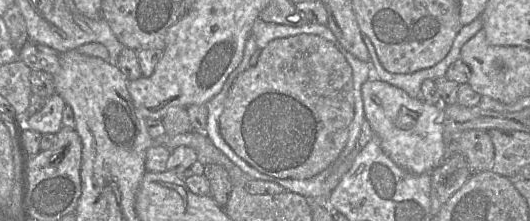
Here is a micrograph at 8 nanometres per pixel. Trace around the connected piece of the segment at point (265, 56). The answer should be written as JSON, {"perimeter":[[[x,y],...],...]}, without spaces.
{"perimeter":[[[298,34],[269,42],[255,66],[238,75],[219,118],[222,138],[261,173],[280,179],[309,179],[337,160],[355,115],[353,72],[329,41]]]}

